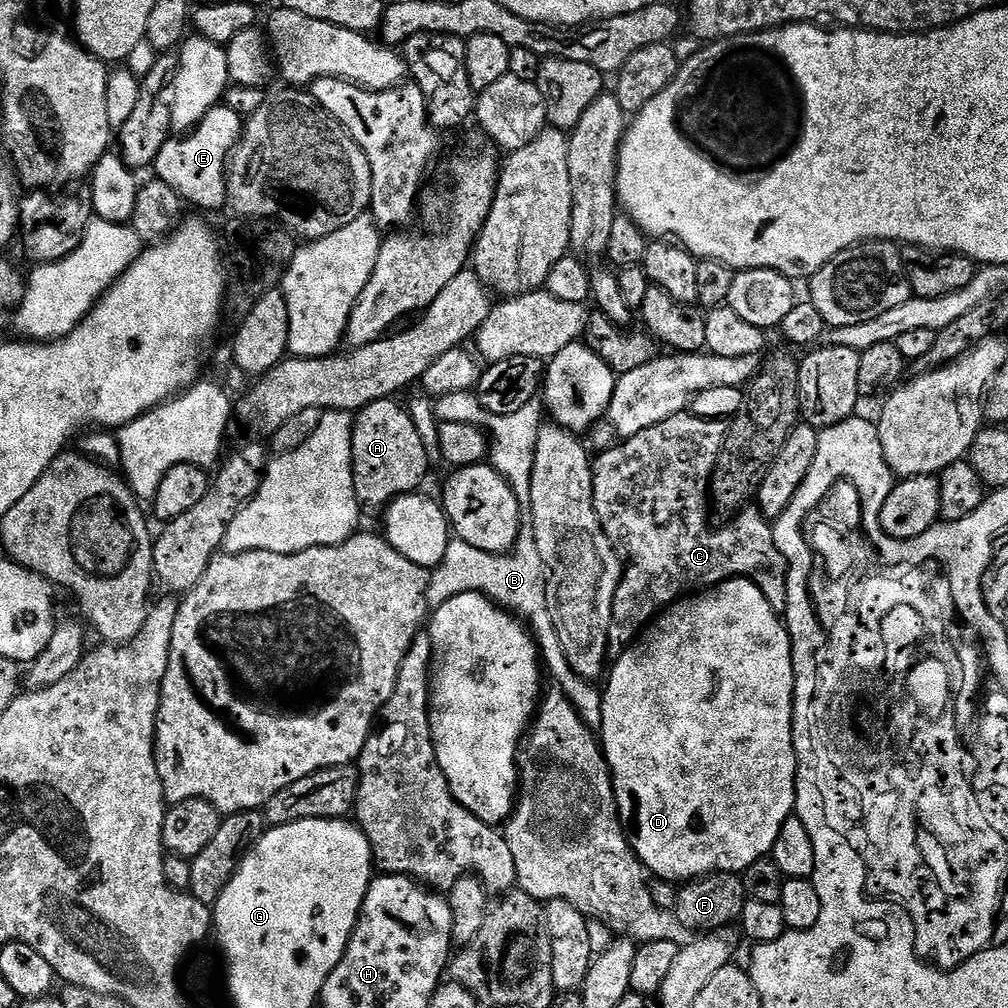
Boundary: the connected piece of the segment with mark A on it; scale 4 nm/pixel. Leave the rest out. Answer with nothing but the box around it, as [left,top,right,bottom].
[352,398,430,510]

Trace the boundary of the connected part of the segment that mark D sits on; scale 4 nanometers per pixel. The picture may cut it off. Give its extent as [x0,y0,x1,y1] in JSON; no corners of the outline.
[598,578,816,882]

